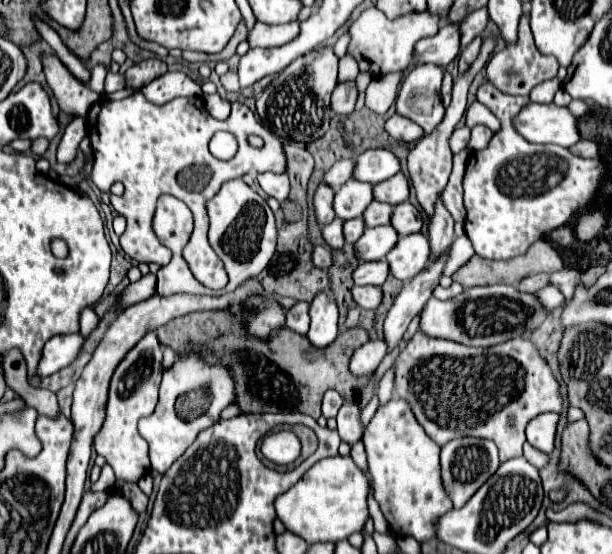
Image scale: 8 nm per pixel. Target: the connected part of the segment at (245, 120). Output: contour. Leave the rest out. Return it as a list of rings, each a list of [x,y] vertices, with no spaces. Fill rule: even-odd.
[[[132,94],[124,100],[100,100],[98,104],[94,104],[94,108],[90,108],[88,116],[86,116],[86,128],[88,128],[88,138],[92,142],[92,150],[94,150],[94,168],[92,168],[92,182],[102,190],[102,192],[110,192],[110,180],[120,180],[124,184],[124,194],[122,196],[114,196],[110,194],[110,202],[114,206],[114,210],[122,216],[126,216],[126,232],[120,236],[120,246],[122,250],[136,262],[146,262],[146,264],[158,264],[158,266],[166,266],[170,260],[170,252],[168,248],[158,244],[158,238],[152,232],[152,216],[154,216],[154,208],[156,208],[156,198],[162,192],[168,192],[172,196],[176,196],[178,200],[182,200],[194,214],[194,232],[190,242],[186,244],[182,256],[190,266],[190,272],[196,276],[196,280],[200,284],[204,284],[210,290],[222,290],[228,284],[228,276],[224,270],[222,260],[216,256],[216,252],[212,252],[212,246],[208,244],[208,212],[206,212],[206,202],[220,190],[220,186],[228,180],[234,178],[242,178],[244,174],[256,170],[256,172],[286,172],[286,154],[284,154],[283,139],[272,134],[260,119],[247,106],[240,108],[240,102],[232,104],[232,114],[228,120],[216,120],[208,114],[206,106],[204,106],[204,98],[200,96],[192,96],[192,98],[174,98],[162,106],[156,106],[152,102],[148,102],[142,94]],[[218,130],[226,130],[230,134],[236,136],[240,152],[228,160],[216,160],[210,150],[208,150],[208,142],[214,136],[214,132]],[[248,134],[258,134],[264,138],[264,148],[254,150],[248,146],[246,138]]]

